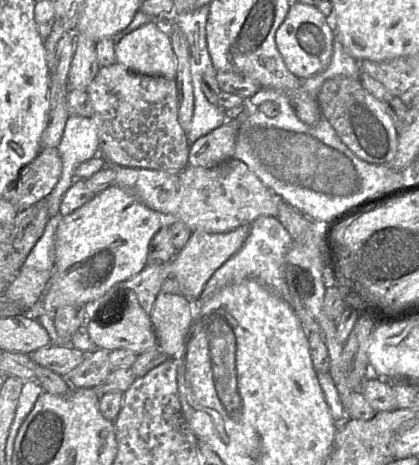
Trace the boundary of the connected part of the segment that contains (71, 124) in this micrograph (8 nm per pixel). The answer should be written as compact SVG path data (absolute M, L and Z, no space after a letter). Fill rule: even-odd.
M69 114L66 121L61 141L57 147L62 160L62 174L50 192L46 197L48 202L49 218L59 215L60 203L67 190L71 187L75 180L75 170L83 162L91 159L98 154L103 155L99 151L99 141L97 134L97 126L91 117L83 117L74 114Z

